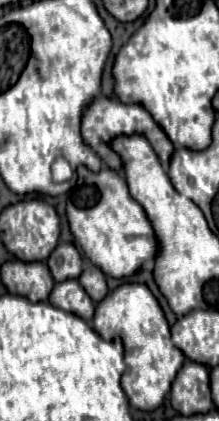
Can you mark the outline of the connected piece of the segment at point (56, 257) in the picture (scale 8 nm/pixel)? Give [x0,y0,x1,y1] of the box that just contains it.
[48,242,82,282]

